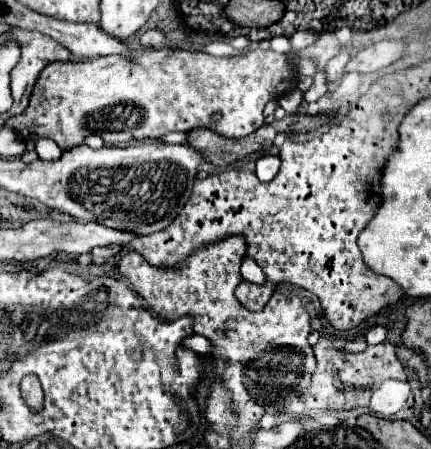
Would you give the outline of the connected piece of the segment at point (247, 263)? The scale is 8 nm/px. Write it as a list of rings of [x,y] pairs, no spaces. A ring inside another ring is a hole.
[[[243,260],[241,262],[241,276],[249,282],[255,282],[255,284],[263,284],[265,282],[265,276],[261,272],[261,268],[253,262],[253,260]]]

